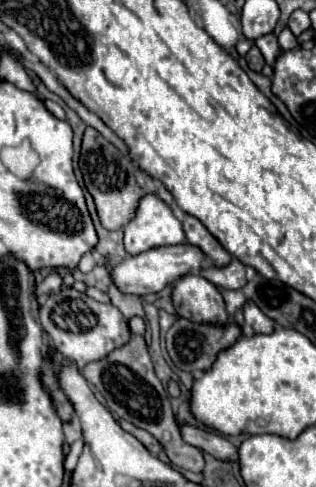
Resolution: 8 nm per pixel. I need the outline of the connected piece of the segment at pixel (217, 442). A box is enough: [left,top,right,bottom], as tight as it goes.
[180,425,238,461]

